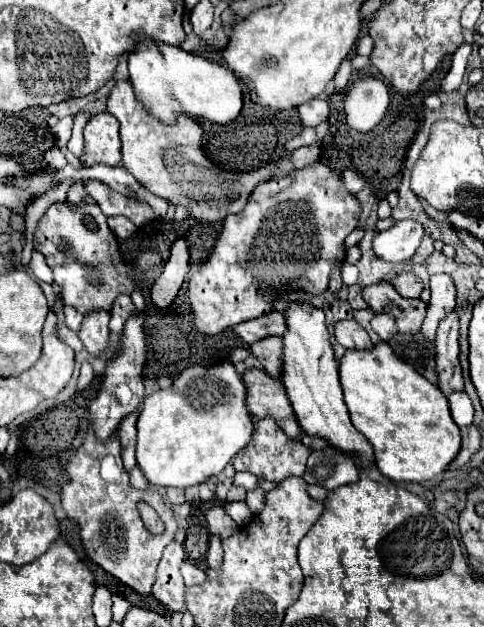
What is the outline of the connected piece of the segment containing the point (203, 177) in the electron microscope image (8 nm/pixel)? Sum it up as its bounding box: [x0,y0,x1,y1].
[108,82,276,222]

